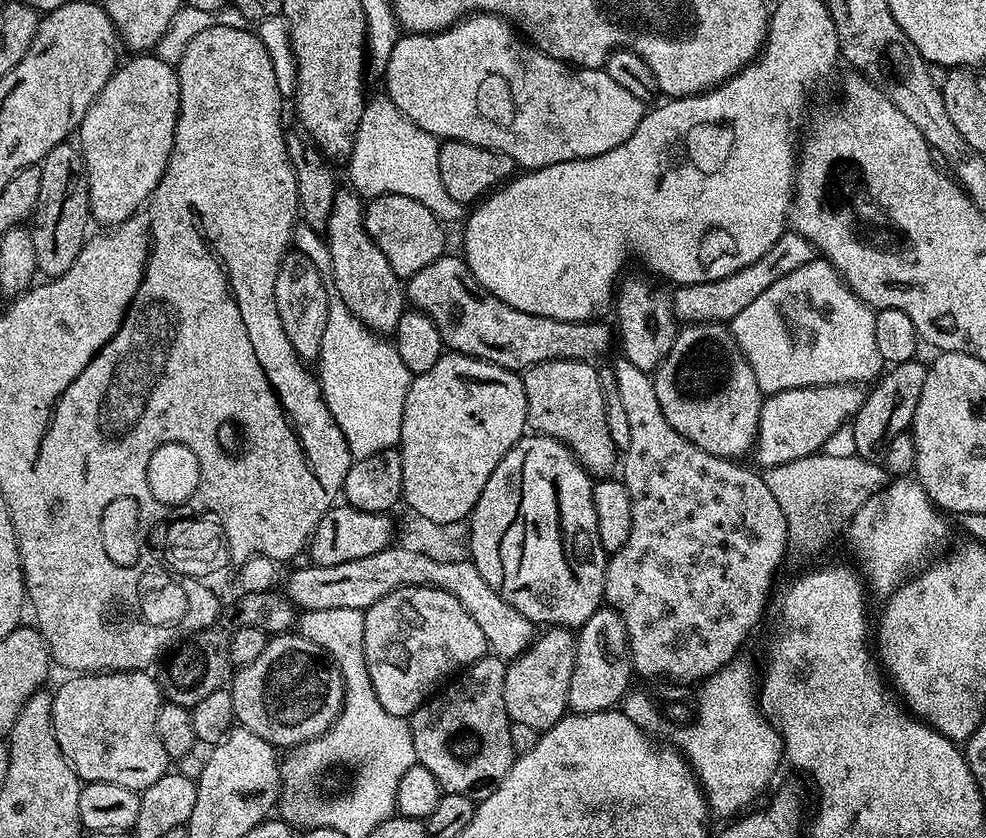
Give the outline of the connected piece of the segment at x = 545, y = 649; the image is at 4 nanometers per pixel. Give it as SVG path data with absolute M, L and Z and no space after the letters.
M545 627L532 641L531 646L521 656L515 657L506 667L506 678L502 686L502 694L506 698L509 721L523 722L526 726L534 726L538 730L554 727L569 711L570 678L574 678L575 661L575 635L567 628Z

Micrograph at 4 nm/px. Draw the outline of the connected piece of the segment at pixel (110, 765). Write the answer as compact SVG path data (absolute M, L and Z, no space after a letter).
M137 670L134 672L97 672L95 674L72 674L67 678L68 681L65 682L64 685L61 686L60 689L55 689L53 698L52 698L52 721L54 722L54 738L58 738L58 746L62 750L62 754L67 758L70 762L70 766L74 771L76 771L76 775L80 777L81 781L84 782L114 782L118 786L126 786L127 788L135 788L137 790L143 790L149 788L154 782L158 782L158 778L162 778L165 772L169 771L170 761L168 759L168 755L166 754L166 750L162 750L162 738L158 738L158 710L160 709L162 703L162 693L160 691L160 685L158 683L157 677L155 675L147 676L149 673L144 670Z

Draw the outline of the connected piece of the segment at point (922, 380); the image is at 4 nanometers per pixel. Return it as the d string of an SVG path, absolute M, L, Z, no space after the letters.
M913 358L902 362L901 364L893 364L887 369L871 385L870 391L864 399L863 406L858 410L858 414L851 421L850 427L854 434L854 446L856 447L856 455L862 459L883 461L884 452L890 446L890 442L894 442L894 438L898 438L898 434L908 432L912 426L914 418L914 410L918 410L918 398L922 394L922 386L926 386L927 367L922 363L919 364L919 359Z

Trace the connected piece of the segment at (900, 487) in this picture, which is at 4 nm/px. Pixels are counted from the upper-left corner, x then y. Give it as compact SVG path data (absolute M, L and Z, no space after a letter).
M915 478L893 479L880 493L874 494L851 516L846 524L848 540L852 543L857 558L860 559L859 567L862 569L867 583L871 587L873 584L878 591L884 592L883 594L888 594L893 591L894 586L903 584L906 577L915 577L929 563L928 555L935 548L942 547L944 539L948 536L948 524L943 518L945 519L936 505L932 503L919 480Z

